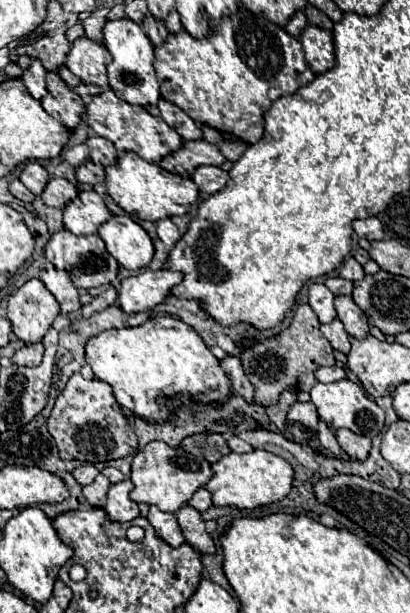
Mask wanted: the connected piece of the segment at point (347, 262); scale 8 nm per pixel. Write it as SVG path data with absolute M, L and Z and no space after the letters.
M346 256L342 266L340 266L340 276L350 280L350 282L356 282L356 280L364 278L364 270L362 270L362 266L352 256Z

